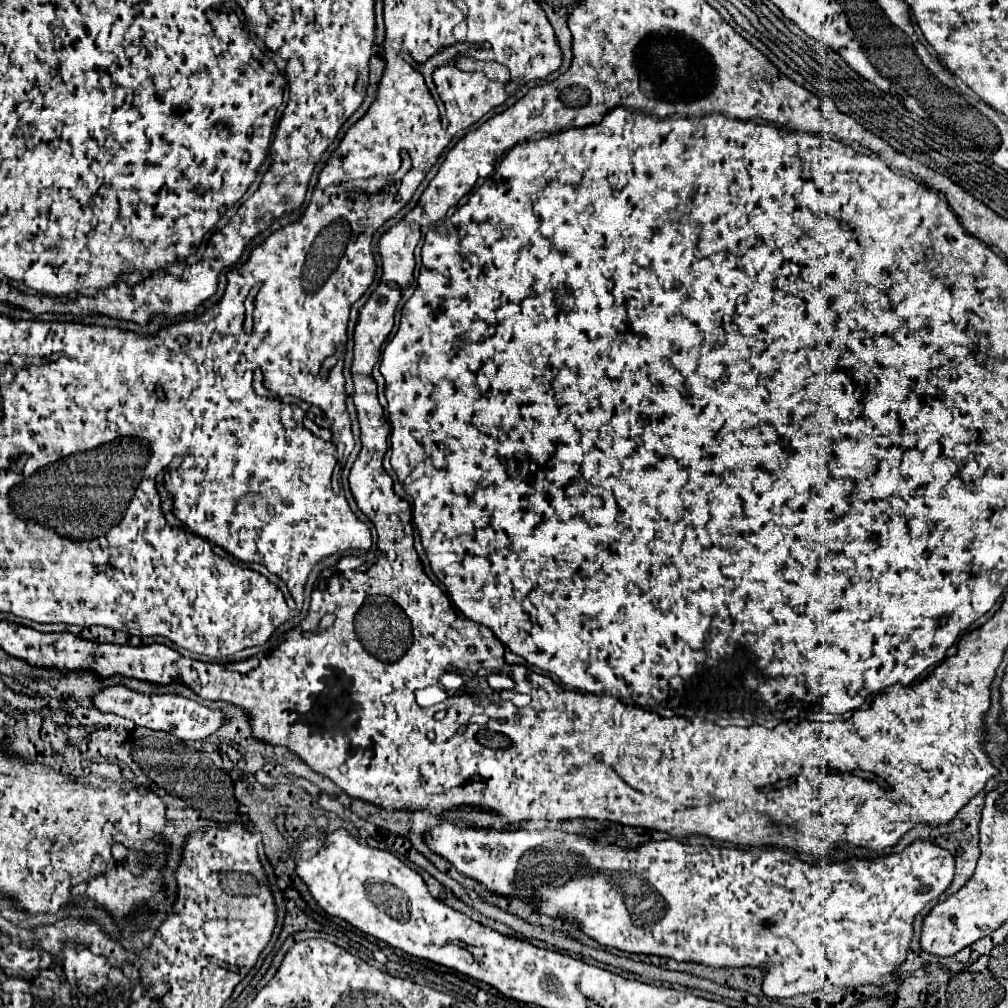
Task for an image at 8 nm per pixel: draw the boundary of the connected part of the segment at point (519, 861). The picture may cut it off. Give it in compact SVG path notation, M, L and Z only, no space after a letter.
M445 818L431 830L423 834L425 844L447 860L451 866L457 868L457 872L465 874L467 878L473 878L477 884L481 884L487 892L495 896L505 896L505 898L519 898L527 904L531 904L533 898L539 898L541 902L537 904L539 914L545 914L549 918L557 918L561 922L571 922L579 924L579 930L599 942L601 946L607 948L617 948L629 954L649 954L649 956L665 956L673 958L677 962L695 962L703 966L713 966L713 968L761 968L763 970L763 994L767 998L791 998L799 994L813 994L823 990L825 986L831 988L849 988L855 990L859 986L873 984L877 988L885 988L889 982L887 978L895 978L897 968L907 960L907 950L913 938L913 920L915 916L933 900L939 898L947 890L947 886L953 880L955 872L955 862L951 860L951 854L945 848L939 848L937 844L925 842L925 840L915 840L911 842L903 852L899 854L889 854L889 856L879 856L879 858L867 858L867 860L851 860L849 864L845 862L835 862L835 864L807 864L797 856L789 856L787 852L741 852L741 850L725 850L717 846L693 846L693 844L683 844L679 840L661 840L661 842L643 842L633 848L621 848L615 844L599 844L593 838L587 836L577 836L571 832L557 832L557 834L533 834L527 830L517 830L517 832L507 832L507 830L493 830L493 828L479 828L479 826L459 826L453 824Z

